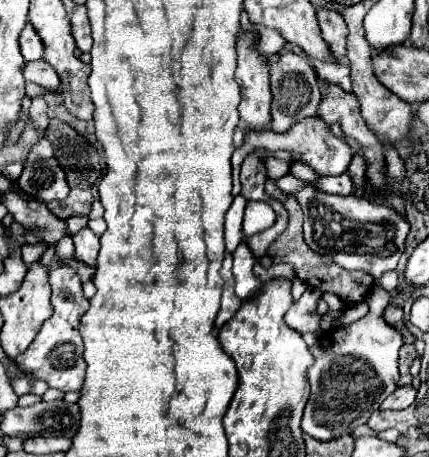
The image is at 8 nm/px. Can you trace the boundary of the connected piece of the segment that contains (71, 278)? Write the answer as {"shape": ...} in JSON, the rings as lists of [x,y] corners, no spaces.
{"shape":[[[56,268],[50,272],[50,286],[52,286],[52,306],[54,314],[42,324],[40,332],[36,334],[34,342],[28,346],[24,354],[16,358],[18,368],[34,374],[40,380],[46,380],[48,386],[58,388],[62,392],[70,390],[82,390],[84,384],[84,344],[78,332],[78,324],[86,308],[90,306],[90,300],[82,292],[82,282],[78,280],[76,272],[72,268]]]}

